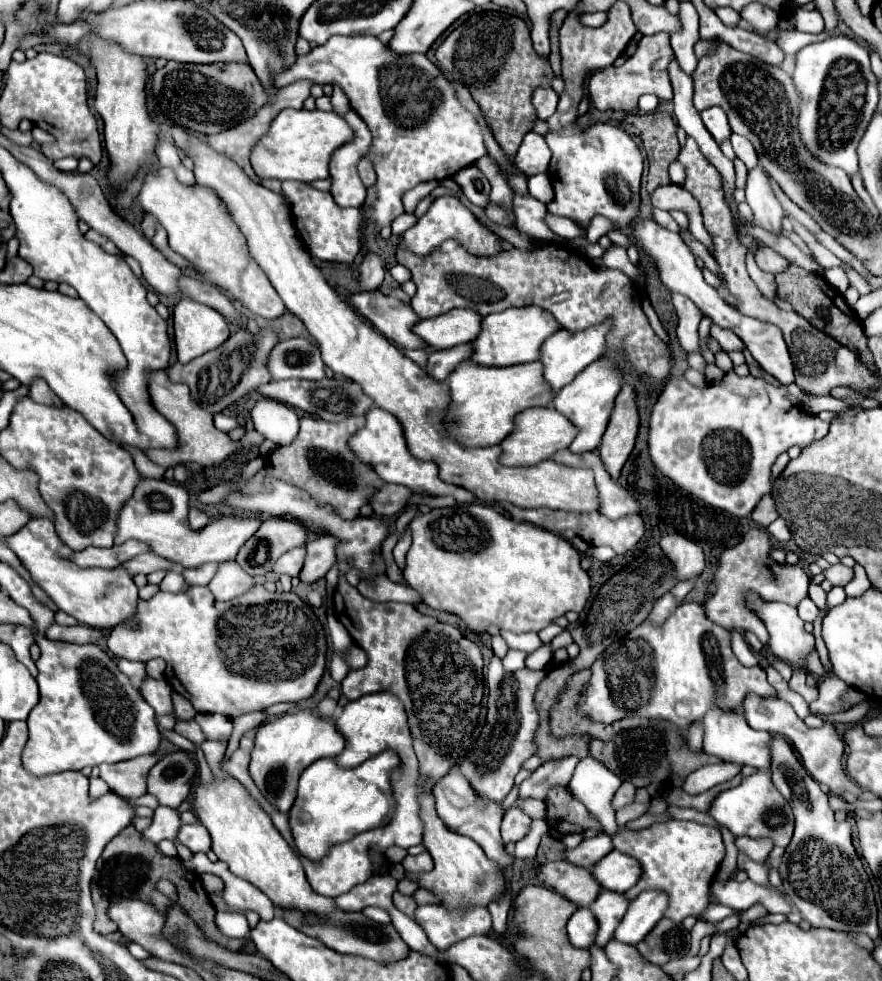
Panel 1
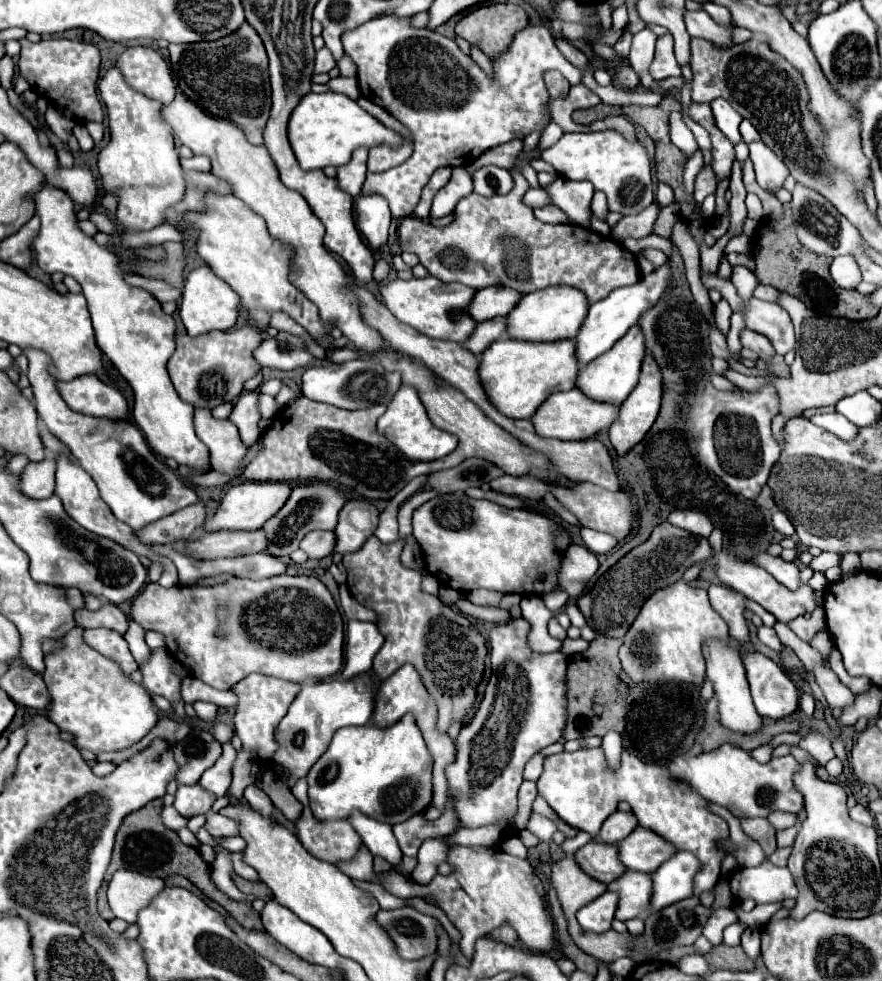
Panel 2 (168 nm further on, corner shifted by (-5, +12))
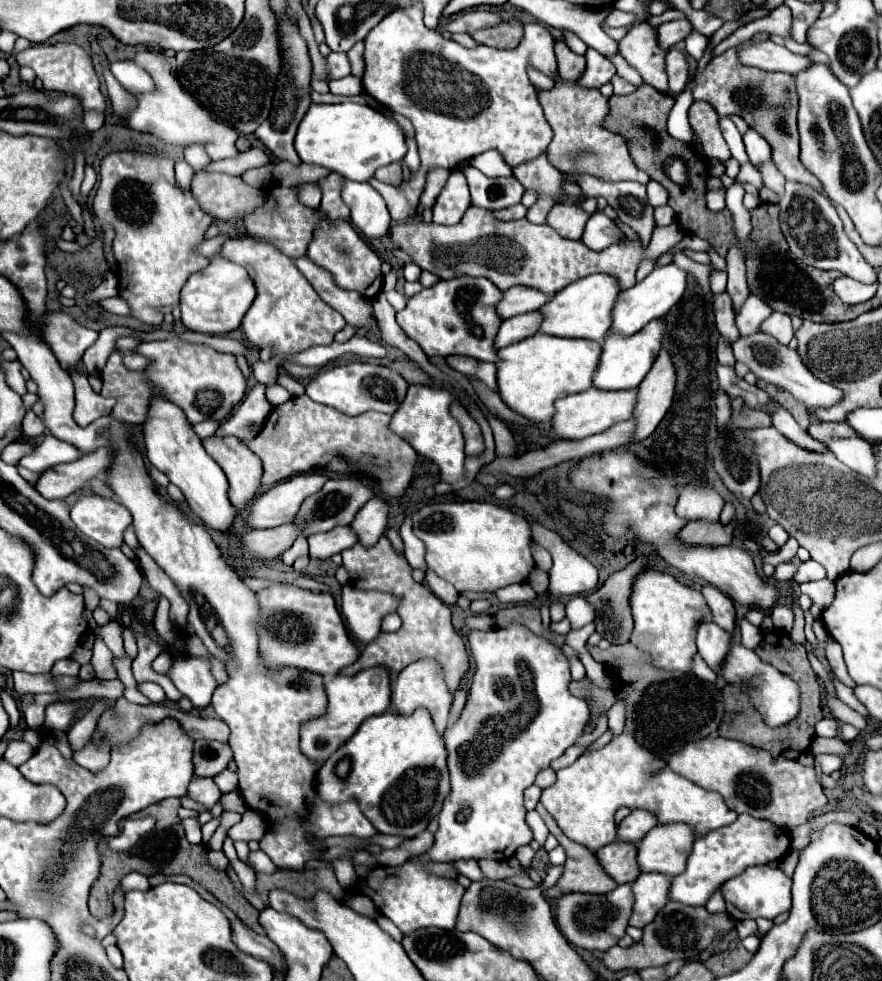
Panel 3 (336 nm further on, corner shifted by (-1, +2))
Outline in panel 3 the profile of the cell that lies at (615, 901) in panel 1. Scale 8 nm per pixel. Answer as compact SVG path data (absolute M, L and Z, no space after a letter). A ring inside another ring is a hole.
M640 874L632 882L632 894L634 894L634 906L628 924L636 928L644 928L654 920L654 916L666 906L668 902L668 888L670 888L670 876L666 874Z

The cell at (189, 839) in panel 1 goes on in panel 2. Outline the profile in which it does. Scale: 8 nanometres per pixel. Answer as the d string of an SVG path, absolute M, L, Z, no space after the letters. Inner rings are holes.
M206 814L206 830L212 836L238 836L238 822L222 816L222 814Z

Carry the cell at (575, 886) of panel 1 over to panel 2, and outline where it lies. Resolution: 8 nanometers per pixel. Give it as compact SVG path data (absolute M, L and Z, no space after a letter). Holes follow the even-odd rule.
M594 840L594 842L588 842L586 846L582 846L574 856L584 872L588 872L592 878L606 882L606 884L614 882L616 878L620 878L626 872L626 868L622 866L622 862L618 858L616 844L606 844L606 842Z

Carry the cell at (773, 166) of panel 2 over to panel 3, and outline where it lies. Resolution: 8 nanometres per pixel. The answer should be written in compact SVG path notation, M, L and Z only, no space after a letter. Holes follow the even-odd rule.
M752 128L744 136L744 146L750 162L756 168L760 168L764 162L770 160L770 146L766 144L766 140L762 140L762 136L758 136L758 132L752 132Z

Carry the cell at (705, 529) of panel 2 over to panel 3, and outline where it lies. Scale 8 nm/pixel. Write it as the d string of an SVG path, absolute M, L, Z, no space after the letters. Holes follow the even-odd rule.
M688 484L682 488L676 504L676 514L686 520L716 522L722 512L724 500L710 486Z

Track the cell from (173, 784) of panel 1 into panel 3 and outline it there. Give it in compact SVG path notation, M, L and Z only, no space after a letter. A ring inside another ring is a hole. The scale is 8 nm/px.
M196 740L194 742L194 776L196 778L212 778L220 774L232 758L232 750L228 744L214 740Z

